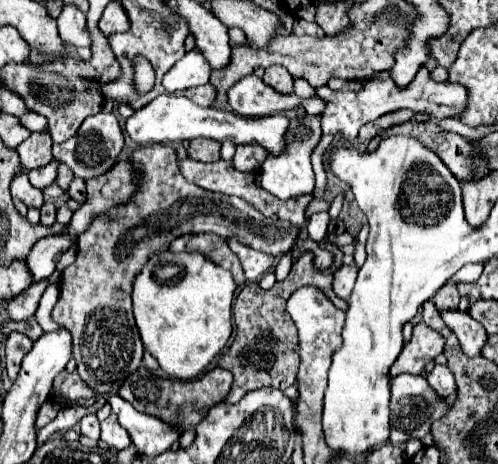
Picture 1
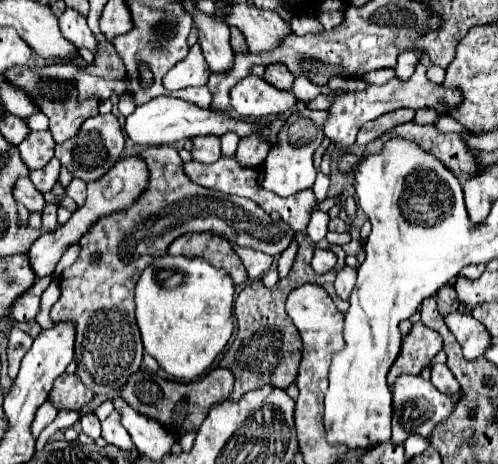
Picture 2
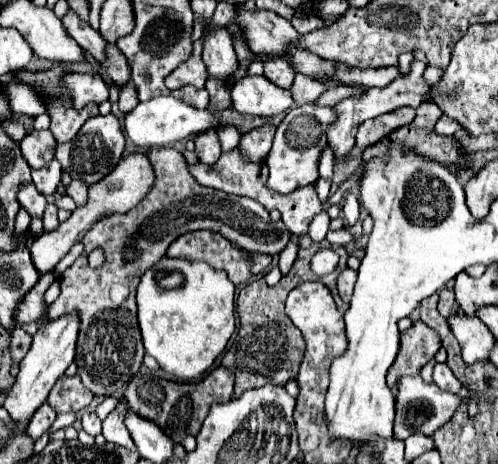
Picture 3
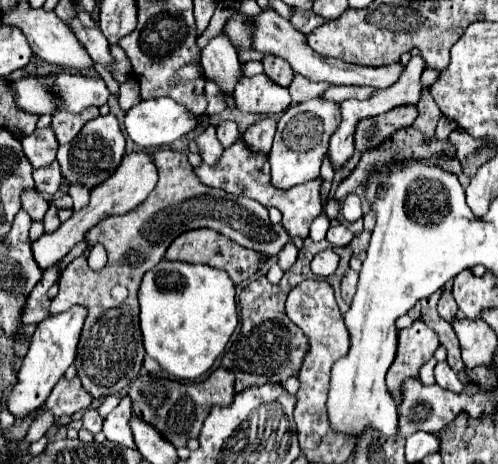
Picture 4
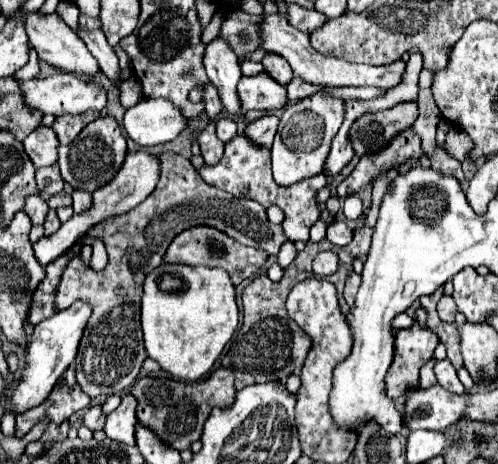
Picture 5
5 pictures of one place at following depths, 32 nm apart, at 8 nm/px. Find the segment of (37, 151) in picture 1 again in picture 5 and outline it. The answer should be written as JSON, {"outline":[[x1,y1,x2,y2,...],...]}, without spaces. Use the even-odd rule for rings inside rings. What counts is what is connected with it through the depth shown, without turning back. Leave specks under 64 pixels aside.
{"outline":[[38,126,24,138,24,150,36,168,54,164,58,156,58,146,58,136,50,126]]}

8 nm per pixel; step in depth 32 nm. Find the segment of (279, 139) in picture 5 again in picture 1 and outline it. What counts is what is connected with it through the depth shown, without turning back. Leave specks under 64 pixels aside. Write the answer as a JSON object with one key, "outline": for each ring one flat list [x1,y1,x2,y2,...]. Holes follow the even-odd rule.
{"outline":[[304,112,304,118,298,118,298,116,290,118,288,132,284,132,284,140,288,140,288,148,284,148,280,156,268,156,260,166,260,176,262,176,260,184,264,186,264,190,268,190,270,194,282,200,288,200,300,194,310,194,314,190,314,170,312,170,310,156,312,156,312,150,318,146,320,138,322,138,320,114]]}

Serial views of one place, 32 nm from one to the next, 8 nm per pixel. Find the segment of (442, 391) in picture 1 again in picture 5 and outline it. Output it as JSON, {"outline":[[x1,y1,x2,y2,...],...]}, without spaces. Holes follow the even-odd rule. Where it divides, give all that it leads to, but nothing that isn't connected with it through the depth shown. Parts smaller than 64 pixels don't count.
{"outline":[[448,358,444,360,438,360,434,364,434,372,436,372,436,378,438,378,438,384,450,392,456,392,456,394,464,394,464,386,462,382,458,380,458,374,456,374,456,368,452,366,452,362]]}

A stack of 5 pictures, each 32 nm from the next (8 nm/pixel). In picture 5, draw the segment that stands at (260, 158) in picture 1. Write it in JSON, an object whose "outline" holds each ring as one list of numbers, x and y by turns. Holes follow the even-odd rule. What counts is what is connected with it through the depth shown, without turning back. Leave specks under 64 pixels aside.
{"outline":[[270,114,270,116,264,116,260,120,254,120,246,126,244,134,254,140,256,144,260,146,272,146,272,140,274,140,274,134,276,134,276,128,280,124,280,118]]}

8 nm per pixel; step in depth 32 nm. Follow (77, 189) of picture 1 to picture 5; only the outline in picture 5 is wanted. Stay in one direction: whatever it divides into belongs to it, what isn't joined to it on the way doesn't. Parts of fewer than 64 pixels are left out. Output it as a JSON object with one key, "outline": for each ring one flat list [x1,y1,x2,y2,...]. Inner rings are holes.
{"outline":[[74,190,72,200,74,200,72,204,74,212,84,212,84,208,92,208,92,196,88,196,88,192,84,190]]}

